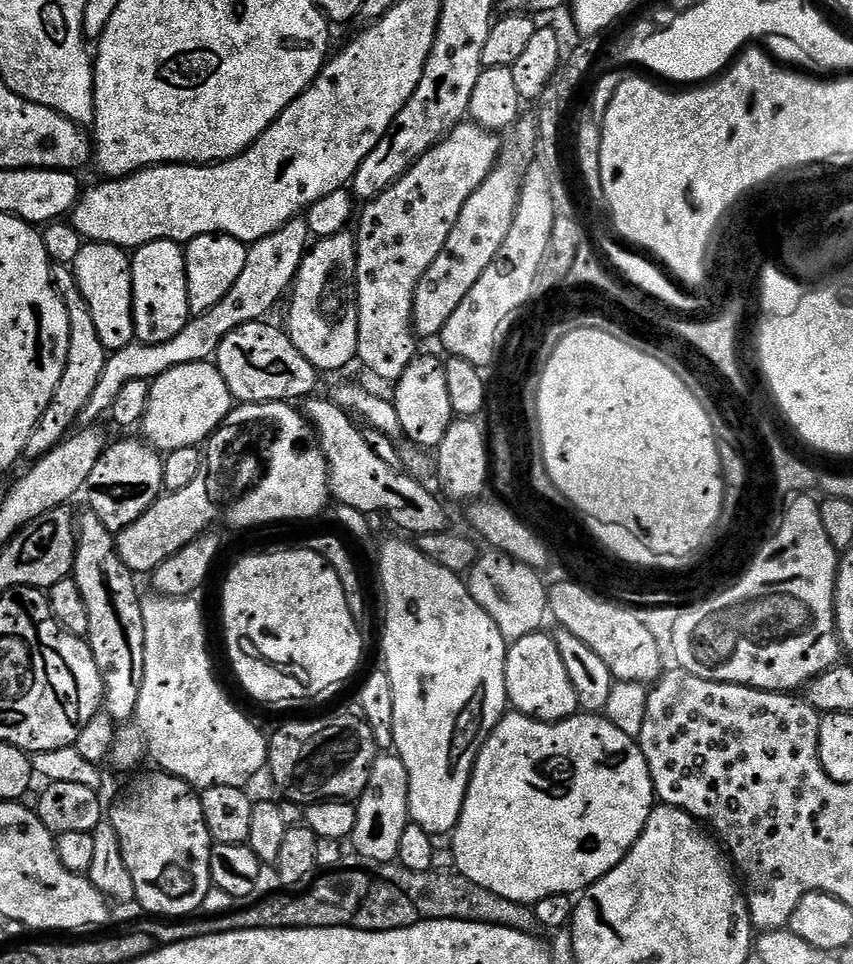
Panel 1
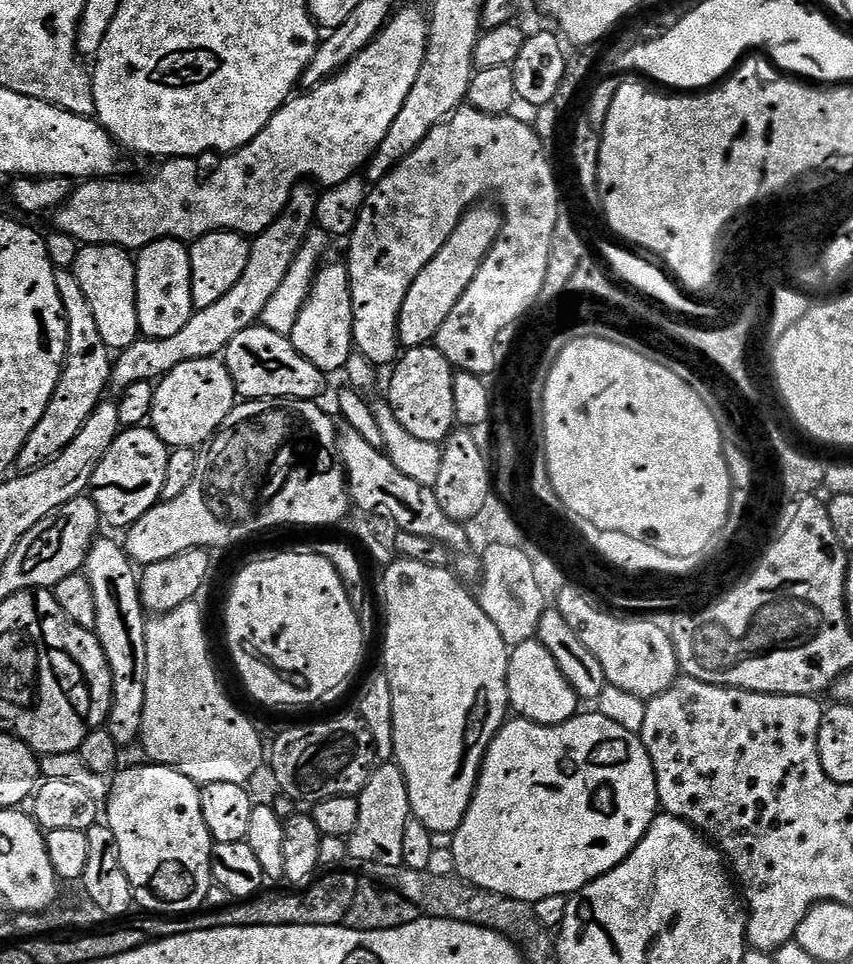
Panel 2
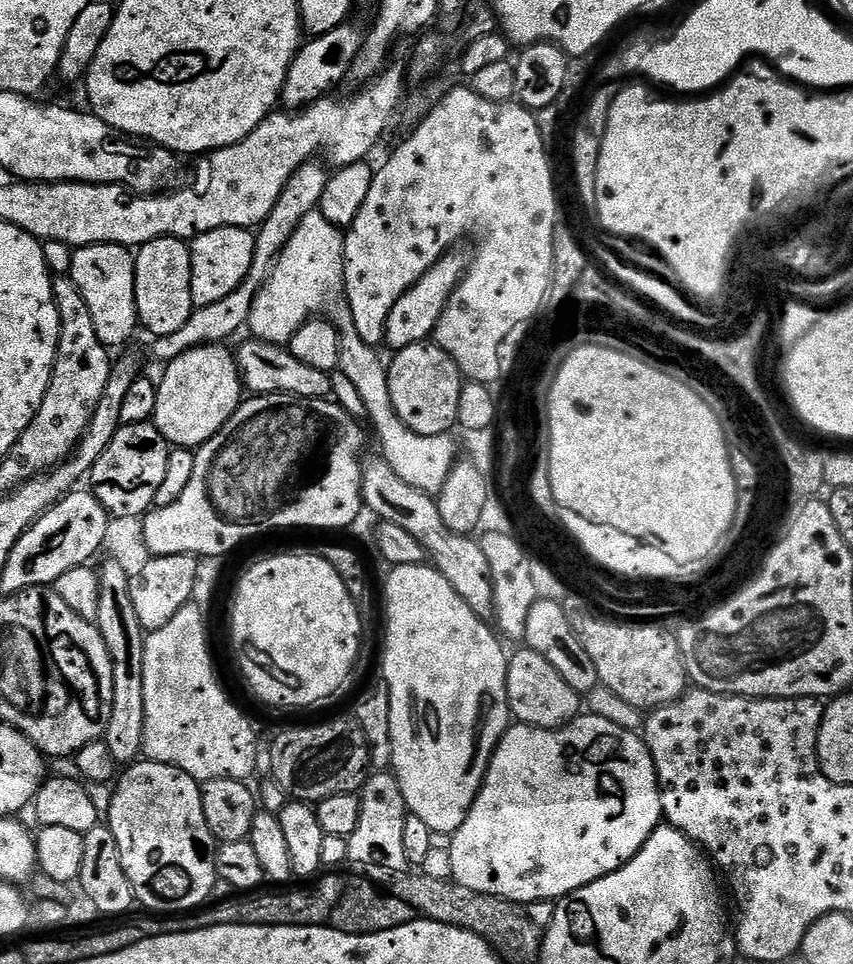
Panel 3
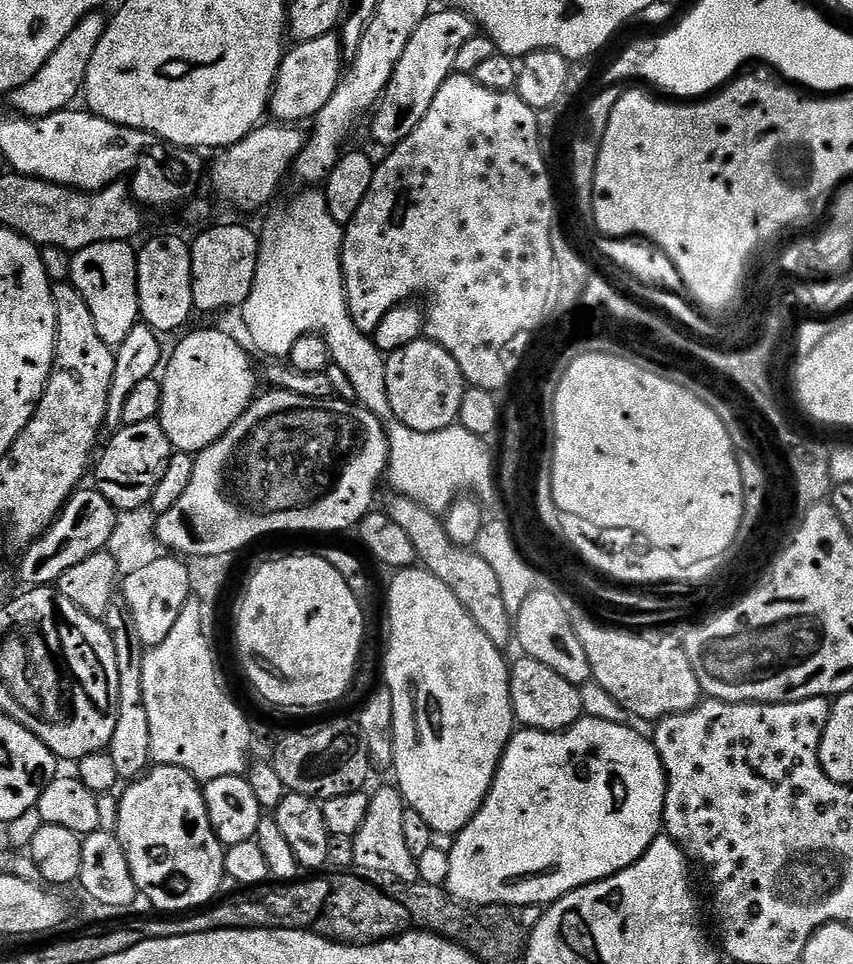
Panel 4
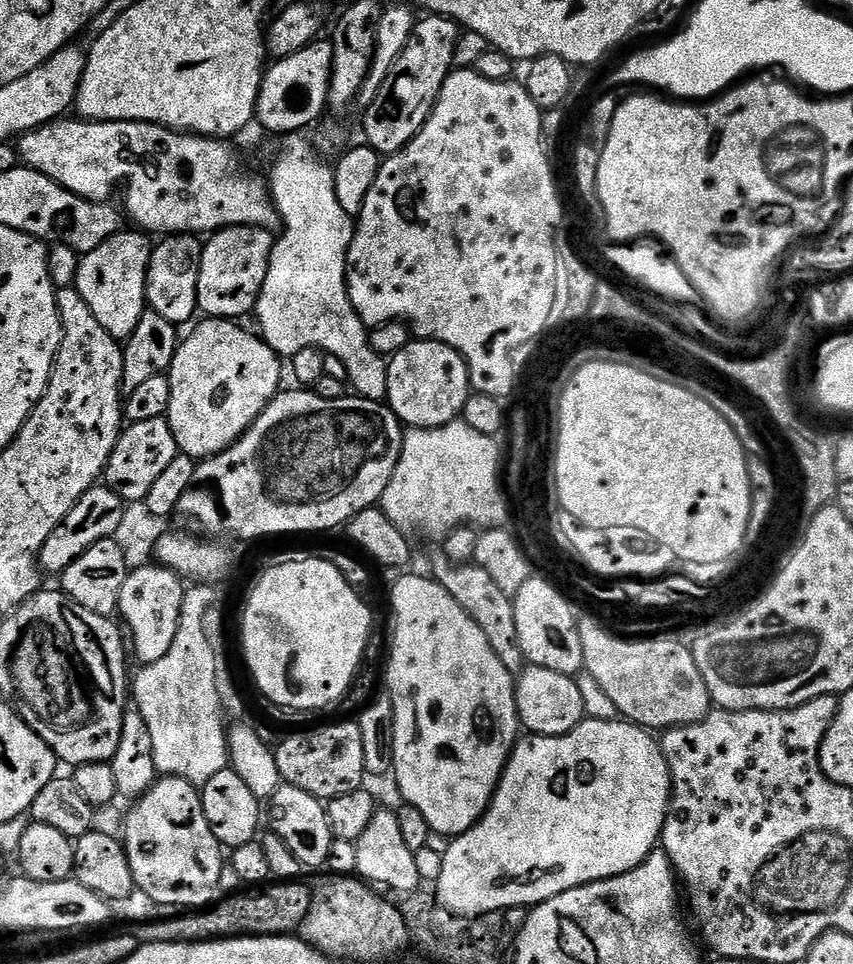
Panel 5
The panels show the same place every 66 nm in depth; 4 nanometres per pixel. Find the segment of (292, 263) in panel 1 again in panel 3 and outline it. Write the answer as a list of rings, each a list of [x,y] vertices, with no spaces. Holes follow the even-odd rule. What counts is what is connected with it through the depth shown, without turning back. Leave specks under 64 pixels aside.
[[[315,159],[308,160],[301,164],[298,170],[294,170],[294,174],[290,174],[290,182],[286,182],[278,202],[274,202],[274,210],[270,210],[270,214],[264,219],[263,224],[259,225],[258,231],[255,233],[254,262],[250,266],[250,274],[246,274],[242,286],[238,286],[238,290],[234,290],[234,294],[222,298],[222,302],[213,302],[210,306],[196,308],[186,322],[186,326],[181,326],[174,334],[157,336],[151,341],[152,352],[161,362],[178,358],[192,348],[199,348],[202,344],[224,344],[239,328],[243,329],[247,325],[250,310],[254,306],[254,298],[261,286],[270,278],[286,242],[290,242],[294,230],[298,230],[298,222],[302,222],[302,218],[306,218],[306,214],[315,212],[320,207],[322,193],[326,190],[330,172],[323,163],[320,163],[321,165],[316,163],[320,162]]]

